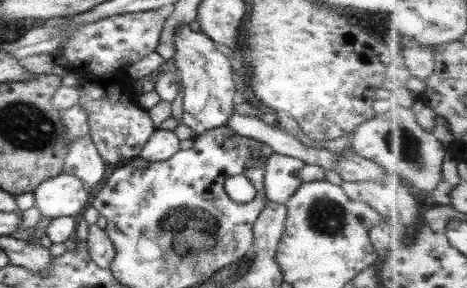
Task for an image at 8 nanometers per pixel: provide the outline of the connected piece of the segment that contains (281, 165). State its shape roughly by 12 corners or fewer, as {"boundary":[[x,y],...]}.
{"boundary":[[302,160],[265,161],[267,201],[284,205],[302,183]]}

